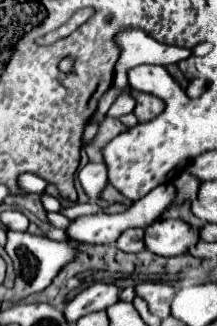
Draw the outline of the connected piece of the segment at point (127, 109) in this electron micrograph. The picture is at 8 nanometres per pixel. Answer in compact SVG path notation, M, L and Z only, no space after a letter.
M122 94L116 98L116 102L112 104L112 108L108 110L108 116L124 116L124 114L130 114L134 110L134 98L130 94Z

